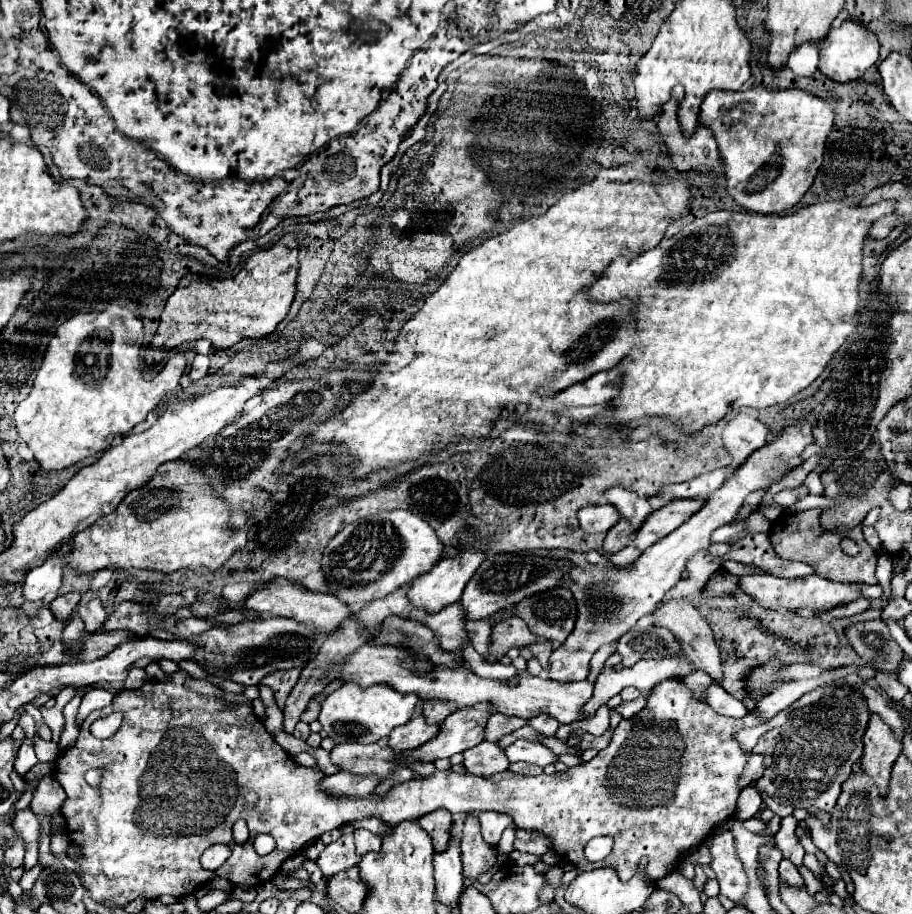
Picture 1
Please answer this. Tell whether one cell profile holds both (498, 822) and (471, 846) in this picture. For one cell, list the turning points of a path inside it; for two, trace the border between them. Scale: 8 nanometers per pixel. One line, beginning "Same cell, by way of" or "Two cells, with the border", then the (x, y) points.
Two cells, with the border (477, 814), (481, 825), (481, 834), (484, 838), (484, 841), (492, 845), (492, 847), (497, 848)

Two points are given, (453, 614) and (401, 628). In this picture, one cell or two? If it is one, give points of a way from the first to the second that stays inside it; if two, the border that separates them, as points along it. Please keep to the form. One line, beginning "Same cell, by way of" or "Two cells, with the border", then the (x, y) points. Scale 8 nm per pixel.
Two cells, with the border (404, 615), (410, 621), (419, 621), (422, 625), (429, 627), (434, 632), (442, 649), (449, 652), (459, 652)

